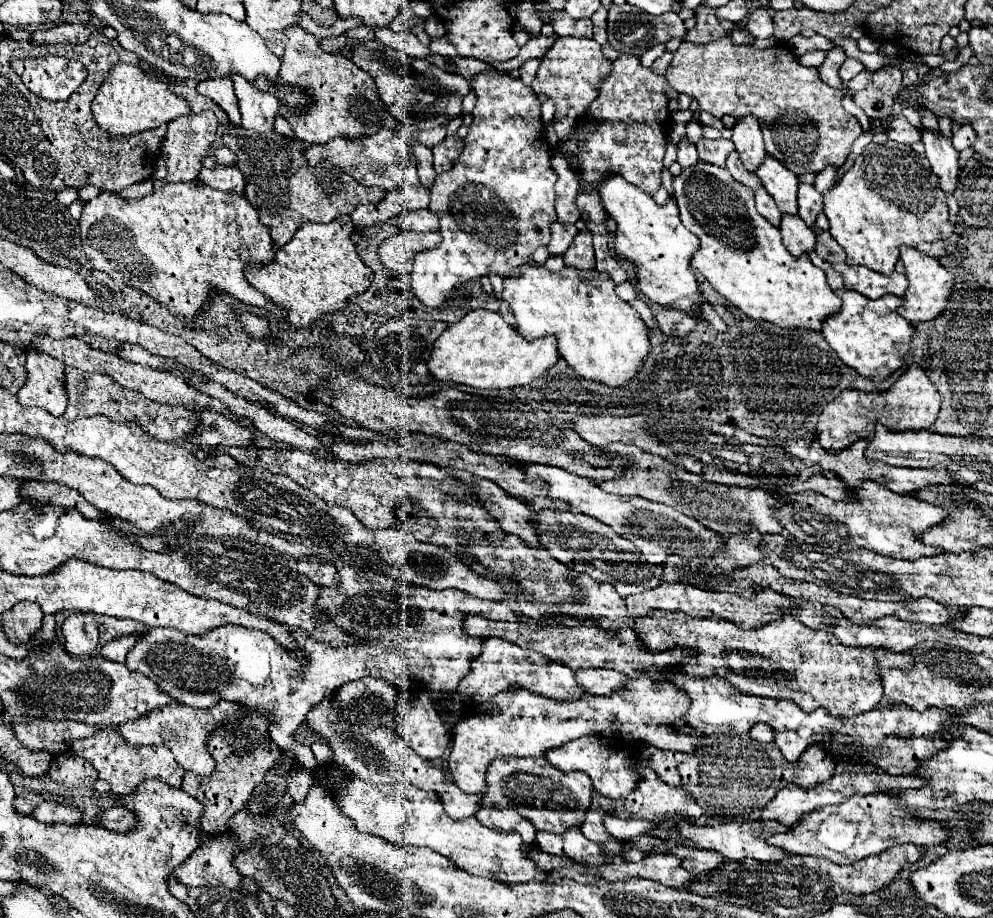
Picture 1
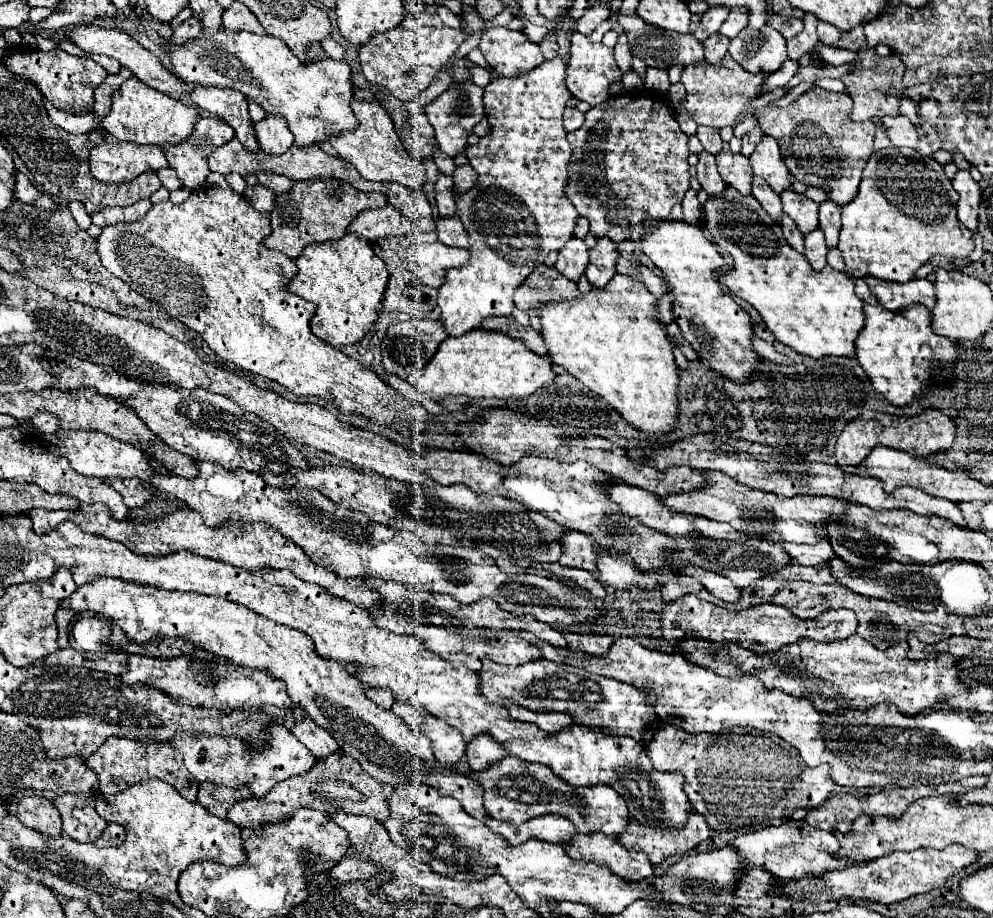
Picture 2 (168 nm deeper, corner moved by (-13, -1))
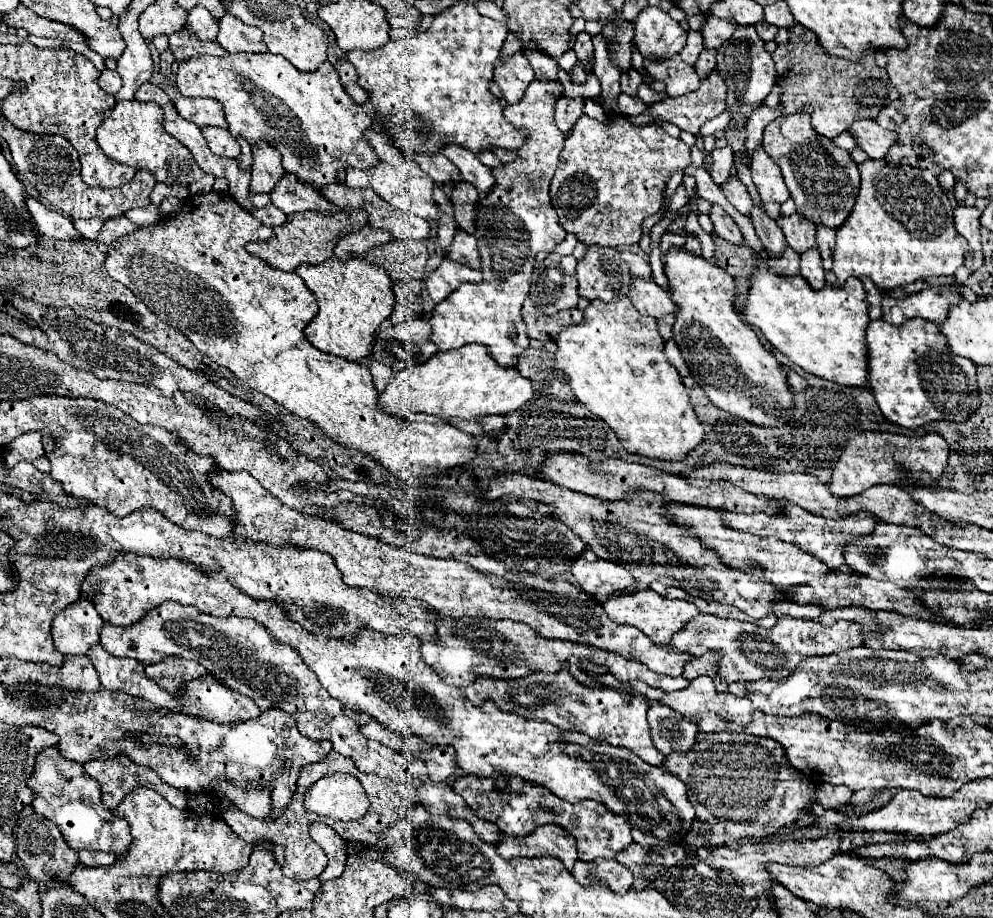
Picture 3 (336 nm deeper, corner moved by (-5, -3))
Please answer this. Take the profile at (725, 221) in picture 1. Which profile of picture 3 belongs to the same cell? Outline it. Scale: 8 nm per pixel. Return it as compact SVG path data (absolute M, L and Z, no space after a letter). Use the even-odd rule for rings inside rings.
M759 266L751 276L747 296L745 320L759 328L767 342L793 364L801 366L807 374L837 382L839 386L867 388L869 358L865 330L869 324L869 302L859 280L843 288L827 284L823 290L813 290L801 276L785 278Z

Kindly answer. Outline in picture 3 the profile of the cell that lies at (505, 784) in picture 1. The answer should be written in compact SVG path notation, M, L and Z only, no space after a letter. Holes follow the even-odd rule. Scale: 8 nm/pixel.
M469 774L469 776L457 778L453 784L453 790L467 802L467 806L471 806L471 810L481 820L489 820L497 824L505 836L513 836L513 838L527 836L529 832L533 832L537 826L543 826L543 824L557 824L565 828L577 840L579 860L585 860L585 862L591 862L593 858L615 858L615 854L621 848L627 848L633 842L627 820L611 814L603 804L595 800L569 804L553 796L545 788L527 784L513 776L479 778Z

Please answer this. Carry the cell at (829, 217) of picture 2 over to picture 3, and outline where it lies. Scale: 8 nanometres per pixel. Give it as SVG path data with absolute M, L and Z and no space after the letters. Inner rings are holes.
M819 226L817 228L817 248L823 258L823 268L829 272L833 264L833 244L835 244L835 230Z

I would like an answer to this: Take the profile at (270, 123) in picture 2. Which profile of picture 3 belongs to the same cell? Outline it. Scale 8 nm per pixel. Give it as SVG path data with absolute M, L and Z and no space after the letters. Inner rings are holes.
M261 142L259 148L253 152L253 170L251 170L251 194L269 194L275 184L285 176L281 166L281 154L271 148L271 144Z

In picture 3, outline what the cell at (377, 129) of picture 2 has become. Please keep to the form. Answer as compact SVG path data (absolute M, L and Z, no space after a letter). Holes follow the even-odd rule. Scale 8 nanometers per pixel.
M369 130L367 138L369 138L369 144L375 148L377 156L381 158L381 162L375 168L369 168L369 170L349 168L349 172L345 176L345 186L349 186L349 188L371 188L377 196L381 196L385 202L389 202L395 210L403 210L405 214L421 216L429 222L437 222L439 220L439 210L437 210L437 202L433 200L435 182L429 180L429 176L419 168L419 164L415 160L397 152L397 148L393 148L389 144L385 134Z

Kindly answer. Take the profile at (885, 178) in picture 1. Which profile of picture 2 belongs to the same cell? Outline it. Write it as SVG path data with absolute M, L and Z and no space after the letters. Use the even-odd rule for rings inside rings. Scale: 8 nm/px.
M889 146L887 150L879 150L875 154L875 174L873 176L863 176L863 180L859 184L857 196L853 198L853 202L849 202L849 204L843 206L843 228L841 228L841 234L839 234L837 248L841 250L843 260L845 260L845 274L849 274L851 278L861 278L865 274L871 274L871 276L881 278L881 280L909 282L915 276L917 268L921 268L935 254L941 254L941 256L947 256L947 258L967 258L973 252L973 240L969 238L971 232L965 230L965 226L961 226L961 222L957 218L957 208L955 208L957 200L959 200L959 194L953 190L951 180L943 172L943 166L933 156L923 156L917 150L913 150L913 148L891 148Z

